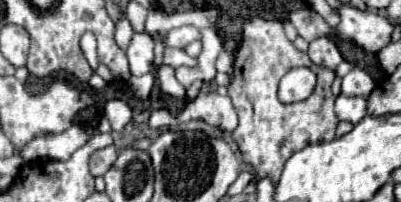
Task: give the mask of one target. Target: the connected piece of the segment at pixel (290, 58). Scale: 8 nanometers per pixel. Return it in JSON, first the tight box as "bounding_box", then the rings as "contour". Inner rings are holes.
{"bounding_box":[227,16,339,184],"contour":[[[253,16],[243,24],[243,40],[235,52],[233,74],[227,86],[229,98],[239,116],[239,124],[233,130],[233,140],[237,142],[243,160],[251,166],[253,174],[261,178],[271,178],[273,184],[279,182],[283,164],[307,144],[329,142],[335,138],[335,128],[339,118],[333,110],[335,96],[331,94],[331,82],[335,72],[329,68],[319,68],[311,62],[307,52],[301,52],[285,36],[283,24],[279,20],[263,20]],[[293,66],[309,66],[317,74],[315,92],[297,104],[281,104],[277,100],[277,84]]]}

